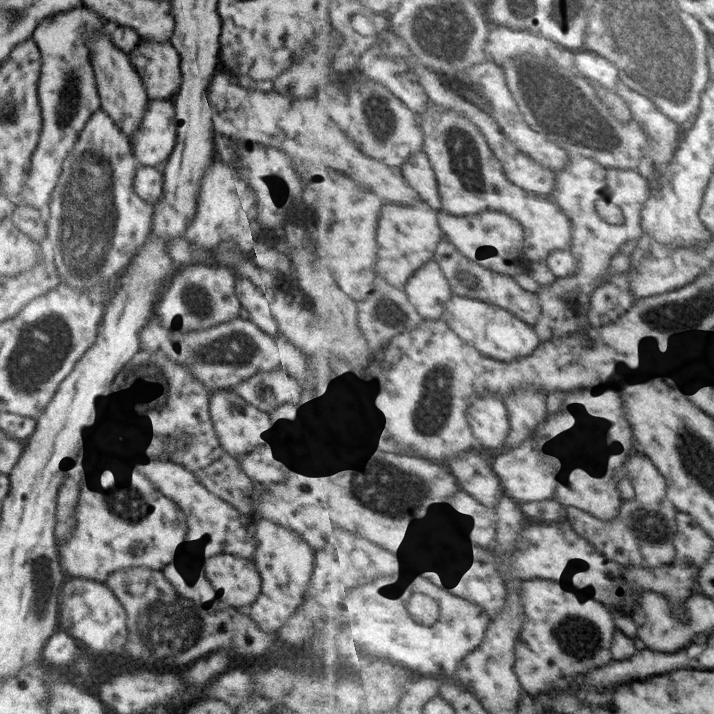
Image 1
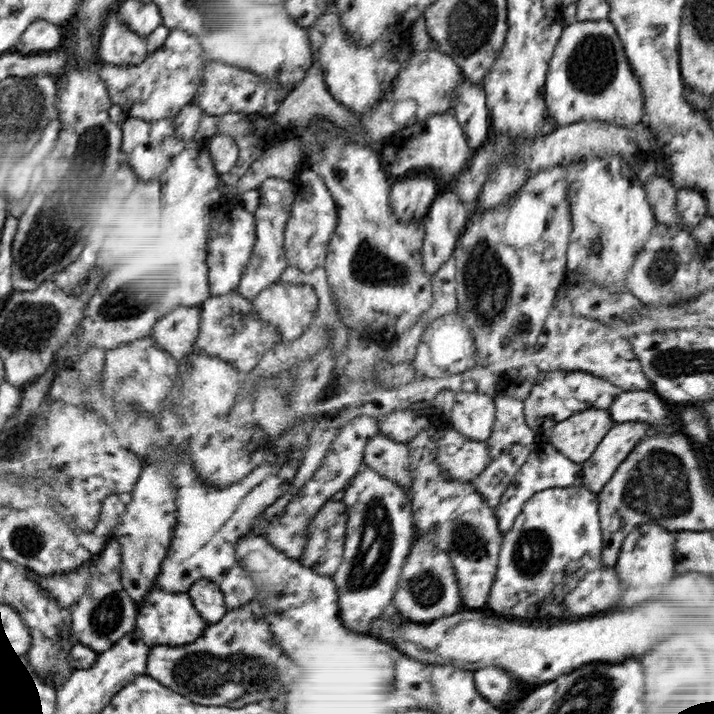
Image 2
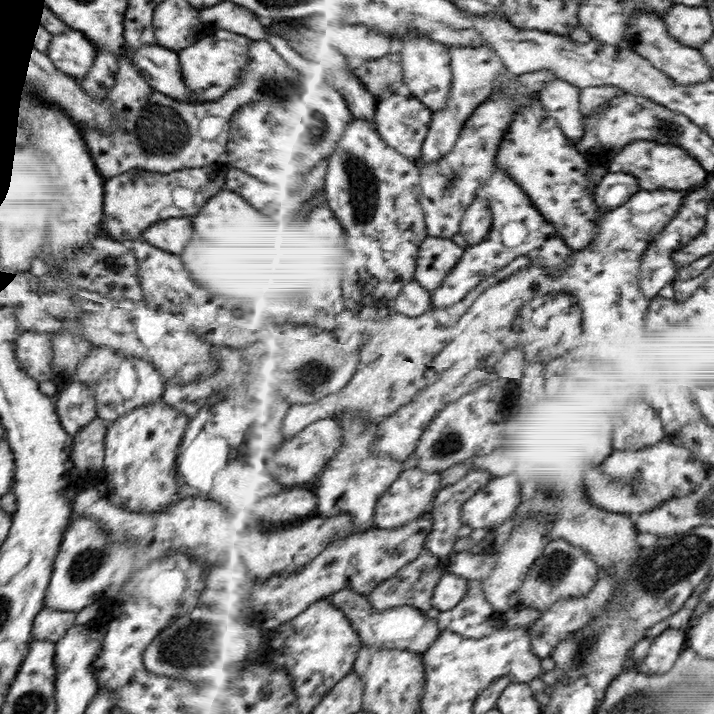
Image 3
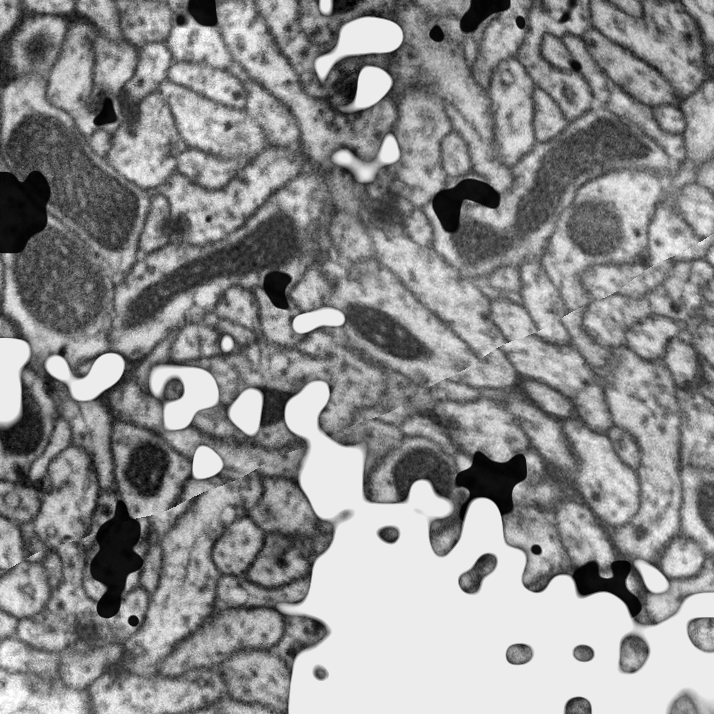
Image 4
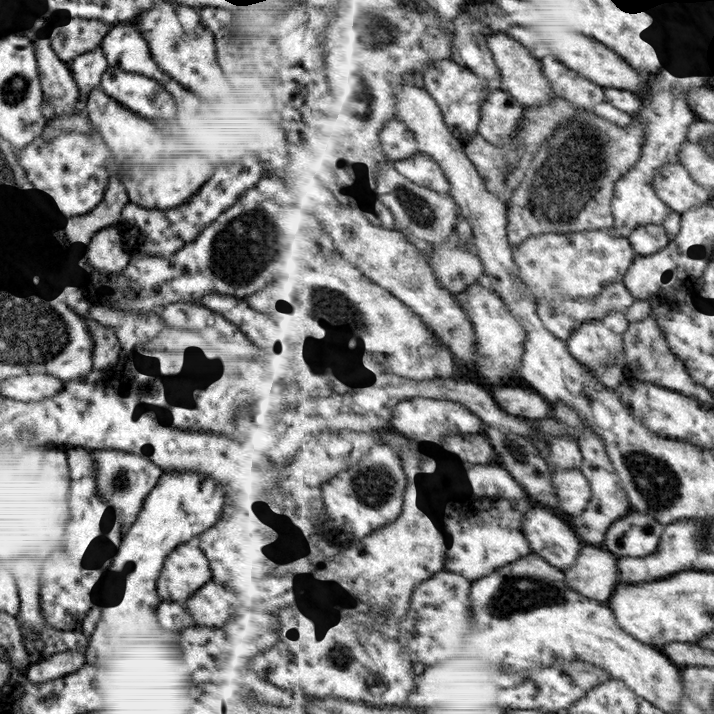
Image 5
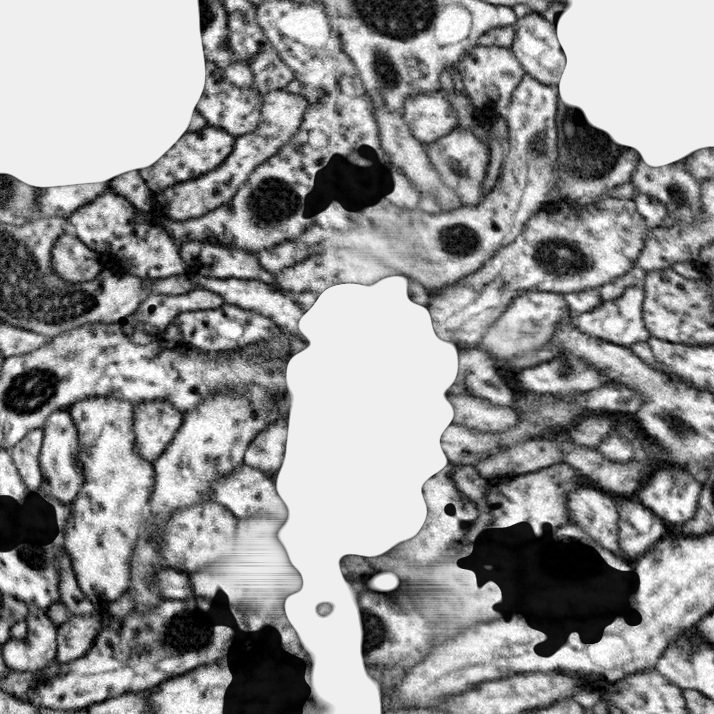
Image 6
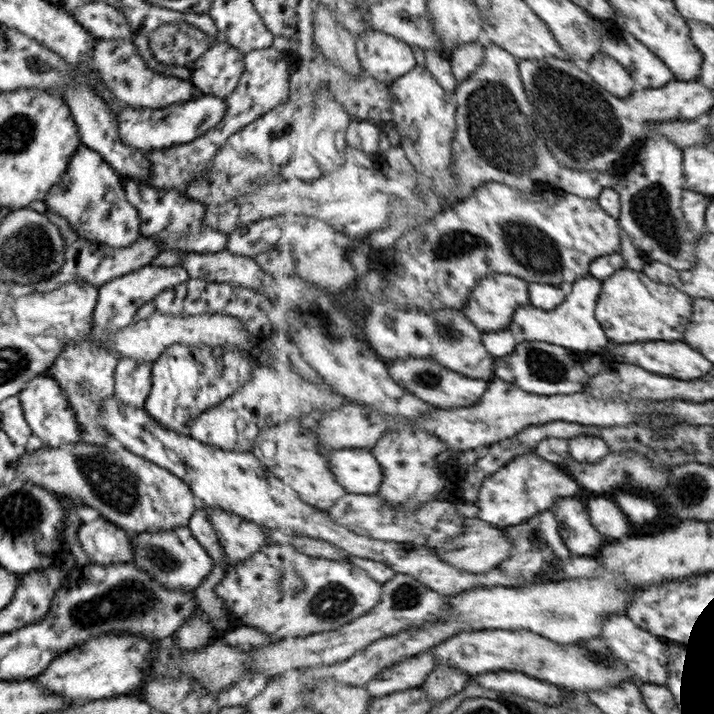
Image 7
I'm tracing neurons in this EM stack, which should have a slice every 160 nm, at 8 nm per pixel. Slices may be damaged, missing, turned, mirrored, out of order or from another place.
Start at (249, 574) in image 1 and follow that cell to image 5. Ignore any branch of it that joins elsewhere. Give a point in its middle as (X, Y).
(185, 570)

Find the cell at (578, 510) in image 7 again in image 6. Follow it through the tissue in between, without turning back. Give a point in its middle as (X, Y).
(597, 512)

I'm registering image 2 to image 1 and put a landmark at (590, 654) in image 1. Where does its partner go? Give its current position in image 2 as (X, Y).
(606, 50)

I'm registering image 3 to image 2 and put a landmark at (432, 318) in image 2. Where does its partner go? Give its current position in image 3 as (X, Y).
(331, 387)

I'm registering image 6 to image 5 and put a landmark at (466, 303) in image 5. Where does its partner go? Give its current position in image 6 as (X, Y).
(488, 289)

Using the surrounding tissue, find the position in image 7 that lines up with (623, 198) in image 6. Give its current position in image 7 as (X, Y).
(588, 199)

